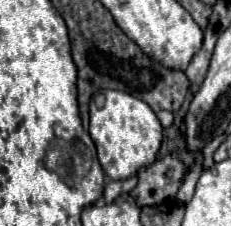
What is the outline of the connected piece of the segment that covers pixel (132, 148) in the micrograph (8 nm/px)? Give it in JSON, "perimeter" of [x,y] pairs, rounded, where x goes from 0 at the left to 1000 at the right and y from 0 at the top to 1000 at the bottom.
{"perimeter":[[[437,398],[455,425],[455,460],[420,469],[394,451],[394,549],[385,593],[420,646],[420,690],[446,735],[446,761],[489,796],[541,796],[610,735],[654,726],[680,699],[706,619],[706,566],[671,513],[671,496],[619,451],[524,398]]]}

